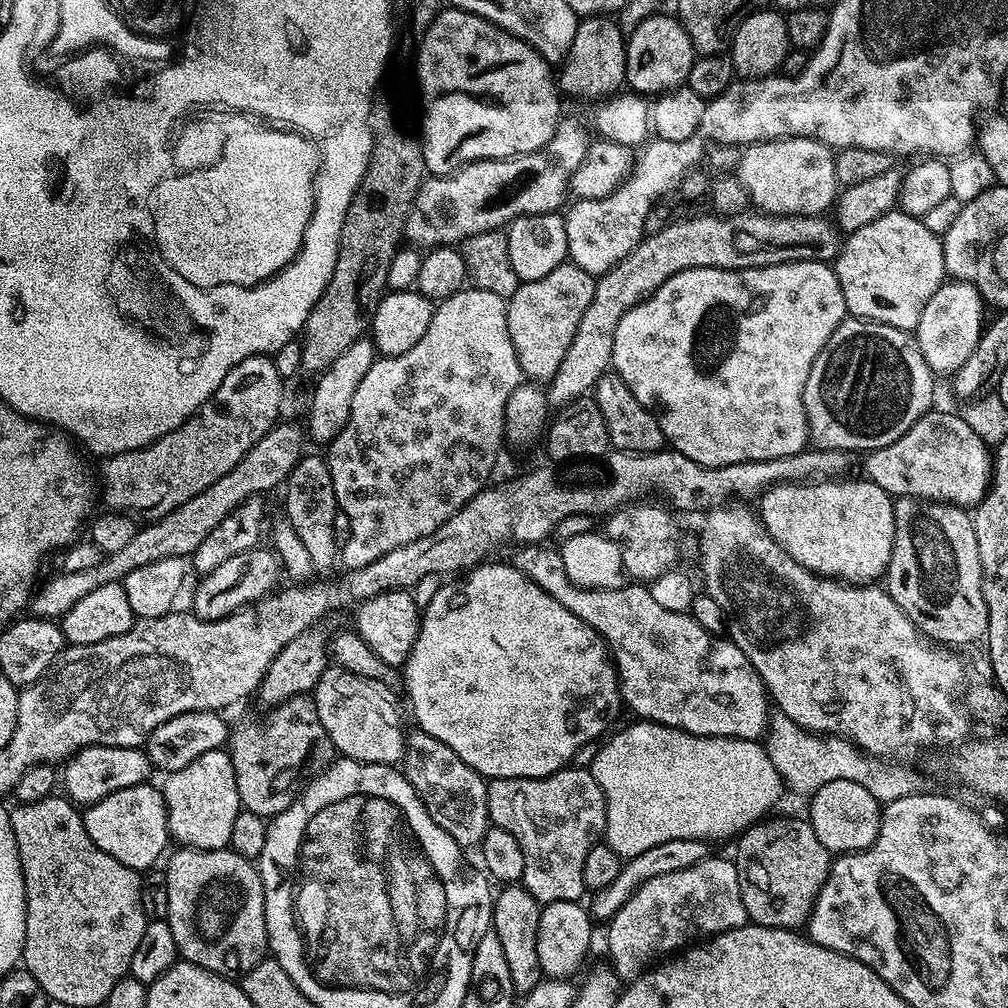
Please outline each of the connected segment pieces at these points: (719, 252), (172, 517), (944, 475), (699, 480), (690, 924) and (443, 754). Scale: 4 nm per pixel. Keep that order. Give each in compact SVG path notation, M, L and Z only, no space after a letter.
M756 210L719 217L692 216L689 220L673 219L658 234L645 235L640 245L622 262L615 264L596 281L594 298L582 314L582 322L574 330L574 342L562 358L555 378L547 385L549 405L563 406L571 400L587 397L596 381L612 368L614 330L618 322L634 306L653 296L674 274L695 268L765 268L775 264L835 261L838 255L838 232L820 216L769 216Z
M277 423L229 472L222 474L218 482L206 486L202 494L194 494L190 502L182 502L182 506L170 510L166 515L155 517L151 521L153 524L148 524L145 528L144 525L137 527L134 538L130 538L129 544L122 546L122 550L107 553L98 566L91 570L61 571L60 576L53 580L48 580L45 584L43 581L35 589L30 601L31 615L53 622L59 621L68 613L70 606L78 602L78 598L84 598L98 586L121 583L126 574L139 570L142 566L150 566L150 562L158 562L162 558L191 557L198 546L206 542L206 534L210 534L210 530L214 530L214 526L218 526L218 522L222 522L226 514L230 514L252 496L268 494L271 488L279 489L287 481L301 455L299 430L292 424Z
M929 410L922 418L918 418L918 422L914 422L914 426L910 426L910 430L906 434L902 434L902 438L898 438L898 442L890 442L890 446L885 448L876 448L868 456L868 461L864 464L863 475L867 479L872 480L878 486L882 486L882 490L886 490L888 495L893 498L912 497L918 500L931 500L941 504L953 504L956 508L965 510L975 509L976 505L981 504L985 494L988 492L988 485L992 482L992 469L994 467L994 456L990 451L989 445L982 442L982 438L978 438L978 434L974 434L974 430L970 430L970 426L966 426L963 415L952 412L936 412L937 410Z
M822 448L819 450L805 450L799 452L798 454L790 454L789 456L783 456L782 458L774 458L773 460L747 460L746 462L738 462L737 464L731 464L730 466L718 466L717 468L711 468L710 466L702 466L698 462L694 462L690 458L686 458L680 452L675 450L661 450L659 452L651 452L650 454L638 454L637 452L617 452L615 450L609 451L606 456L606 461L608 460L608 472L612 477L609 478L605 484L596 484L593 488L587 488L584 484L576 484L571 488L568 484L559 484L556 481L556 476L551 472L548 468L536 468L533 472L528 472L525 476L520 476L517 480L508 480L505 484L496 484L493 483L491 486L485 486L477 496L474 498L470 498L470 502L466 502L466 506L462 506L462 510L458 510L449 520L440 528L433 536L429 538L418 538L414 542L410 542L406 546L398 546L394 550L390 550L386 554L382 554L382 558L378 558L374 562L370 562L370 566L362 566L361 568L353 569L348 577L345 578L344 581L341 582L340 588L345 592L346 595L349 596L350 599L356 600L355 602L363 602L365 600L369 600L370 598L374 598L378 594L382 594L383 592L394 592L397 590L412 590L415 589L415 584L420 584L423 582L427 576L440 576L443 572L456 572L452 574L460 574L465 570L471 570L487 561L489 559L488 556L491 552L496 552L499 548L504 548L507 544L516 544L515 546L523 546L526 544L539 544L541 542L547 541L547 536L554 532L566 518L570 518L571 516L591 516L593 518L601 518L607 517L609 514L614 512L619 512L621 508L625 506L631 506L637 502L643 501L645 498L651 497L648 496L653 492L656 496L661 496L663 503L667 505L669 509L675 510L677 513L680 512L700 512L699 514L707 514L717 508L723 508L725 506L731 505L733 502L748 502L744 500L752 500L755 501L757 498L764 495L765 492L770 488L776 487L777 484L795 484L797 482L808 482L813 478L844 478L849 475L848 467L851 466L853 457L849 455L847 452L839 452L838 450L830 450L829 448Z
M709 858L686 870L674 870L674 874L650 878L650 882L642 885L626 902L626 906L622 906L622 910L618 910L618 914L614 914L614 918L607 921L608 956L612 959L609 960L610 966L615 969L620 981L631 982L648 971L653 962L683 949L689 942L697 938L711 938L718 932L740 928L747 923L749 918L746 906L742 906L742 890L738 886L738 870L735 863L731 859Z
M414 730L407 735L406 753L402 759L402 771L415 788L427 812L438 826L463 848L477 847L490 826L488 818L488 787L485 777L466 762L462 762L454 750L432 735Z

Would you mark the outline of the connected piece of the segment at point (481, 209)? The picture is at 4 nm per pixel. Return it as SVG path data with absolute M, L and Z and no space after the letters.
M564 118L554 138L537 152L506 160L474 160L447 176L425 179L404 224L407 243L420 250L456 246L476 234L503 229L520 216L563 209L564 199L570 196L572 176L582 166L589 145L587 130L578 121Z

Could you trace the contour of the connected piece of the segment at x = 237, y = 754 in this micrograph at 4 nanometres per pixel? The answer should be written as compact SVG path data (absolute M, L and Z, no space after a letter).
M311 695L291 696L288 700L269 707L267 711L268 713L261 720L248 720L237 728L235 725L231 729L226 751L232 758L241 809L271 818L290 807L298 795L297 785L288 784L292 780L292 775L303 764L309 768L309 773L323 772L334 759L334 749L330 736L326 734L325 727L319 721L318 710L315 709L315 702Z

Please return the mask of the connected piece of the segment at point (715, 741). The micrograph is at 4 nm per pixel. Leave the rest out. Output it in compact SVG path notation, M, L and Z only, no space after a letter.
M635 723L621 732L613 731L599 745L601 748L590 763L592 777L604 795L606 843L622 858L642 854L642 850L658 846L658 842L674 842L674 838L713 842L735 837L763 819L784 794L783 780L759 741L695 736L665 724Z

